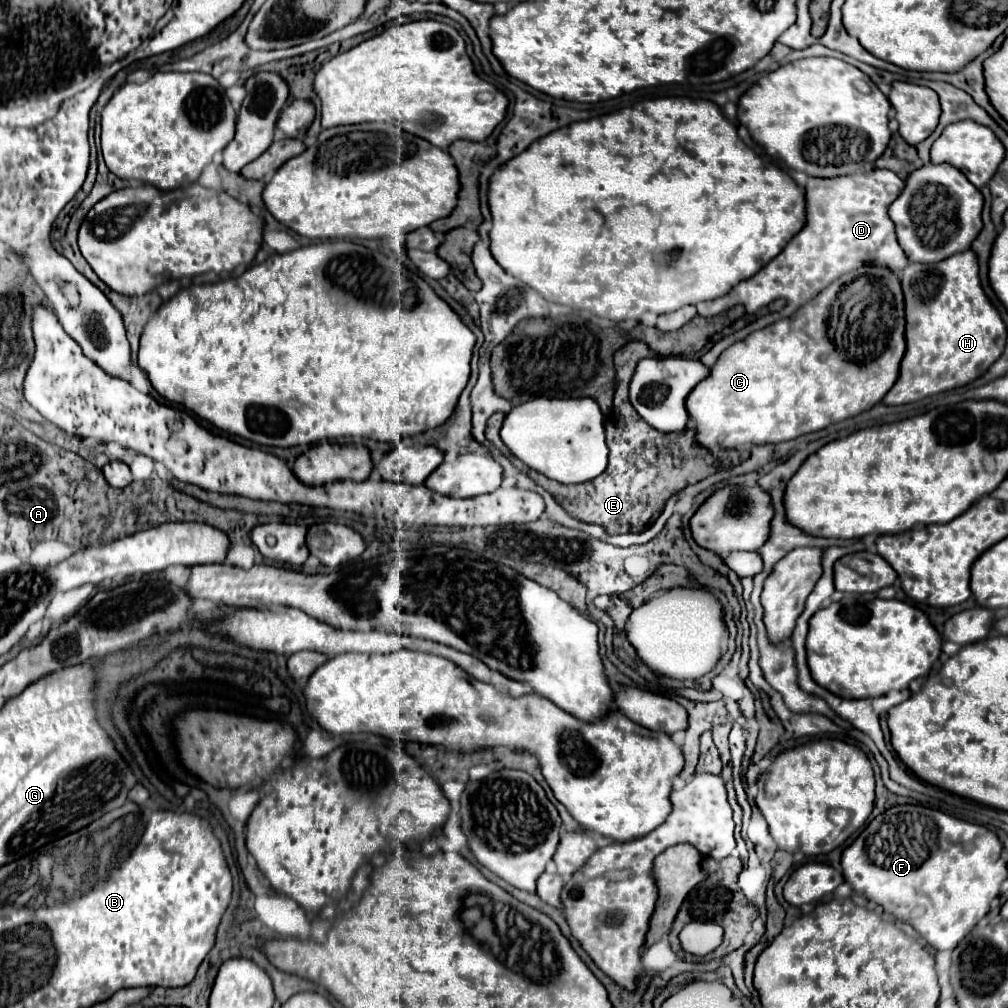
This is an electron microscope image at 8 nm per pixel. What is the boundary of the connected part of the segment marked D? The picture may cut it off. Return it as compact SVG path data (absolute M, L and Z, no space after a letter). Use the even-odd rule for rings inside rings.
M887 169L845 175L843 179L809 179L805 185L807 223L803 225L803 231L799 231L785 245L785 249L751 279L737 283L723 297L699 303L697 313L717 315L741 303L745 305L747 315L753 315L777 297L785 297L787 309L793 313L817 297L835 279L849 271L861 269L863 265L889 267L889 271L901 273L909 261L897 243L887 209L899 197L903 187L905 183Z

